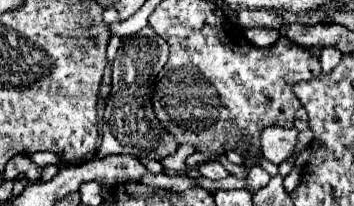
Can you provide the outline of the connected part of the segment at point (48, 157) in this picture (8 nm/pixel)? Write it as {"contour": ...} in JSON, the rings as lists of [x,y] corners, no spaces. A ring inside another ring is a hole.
{"contour":[[[48,151],[36,152],[30,154],[29,157],[36,165],[42,168],[48,165],[64,166],[66,164],[66,160],[62,156]]]}

